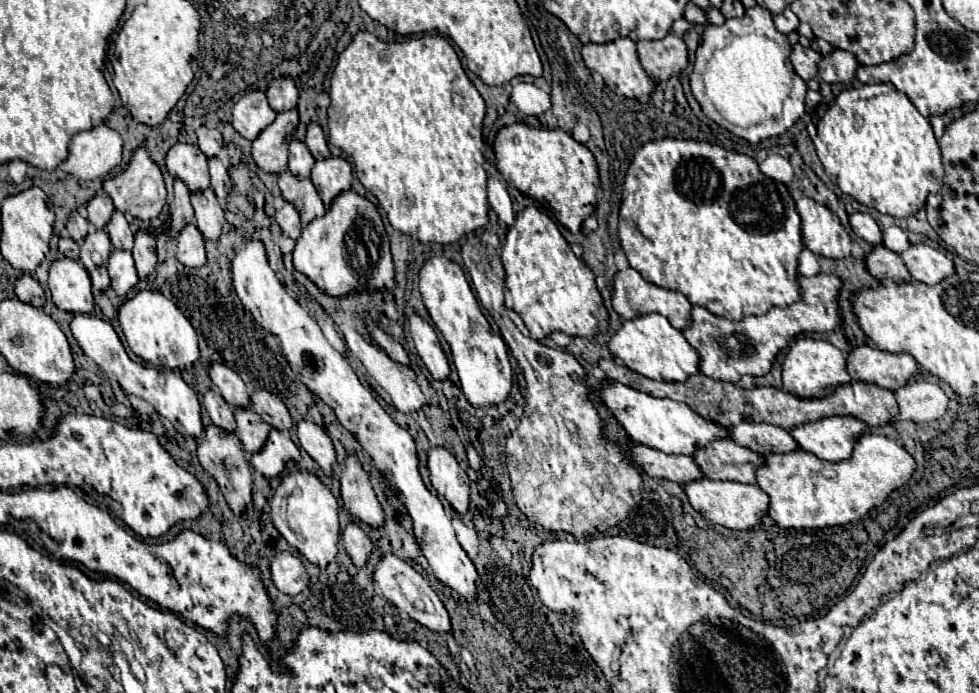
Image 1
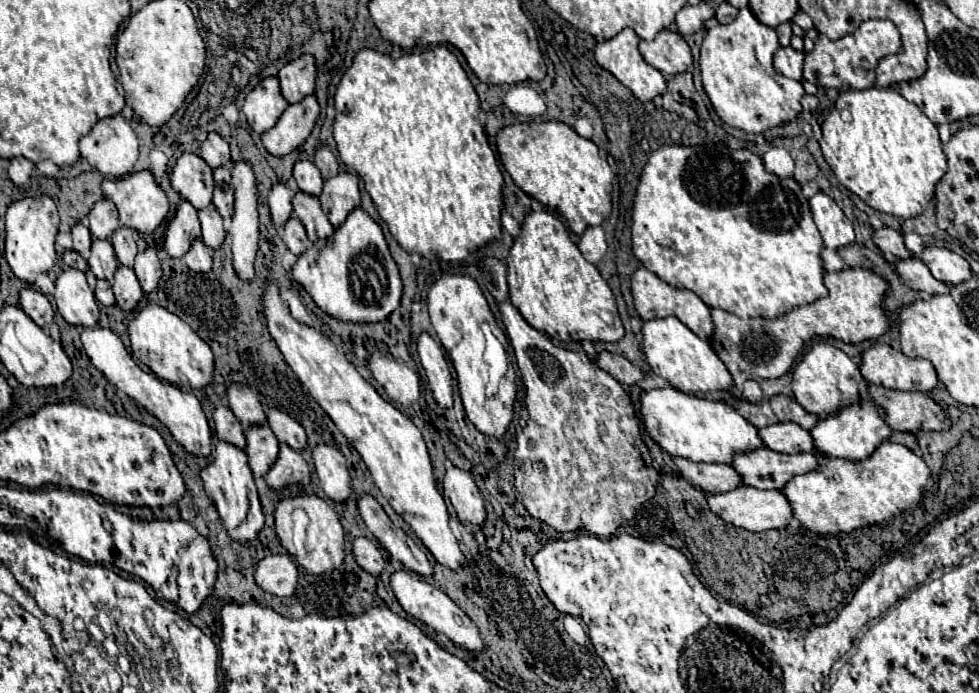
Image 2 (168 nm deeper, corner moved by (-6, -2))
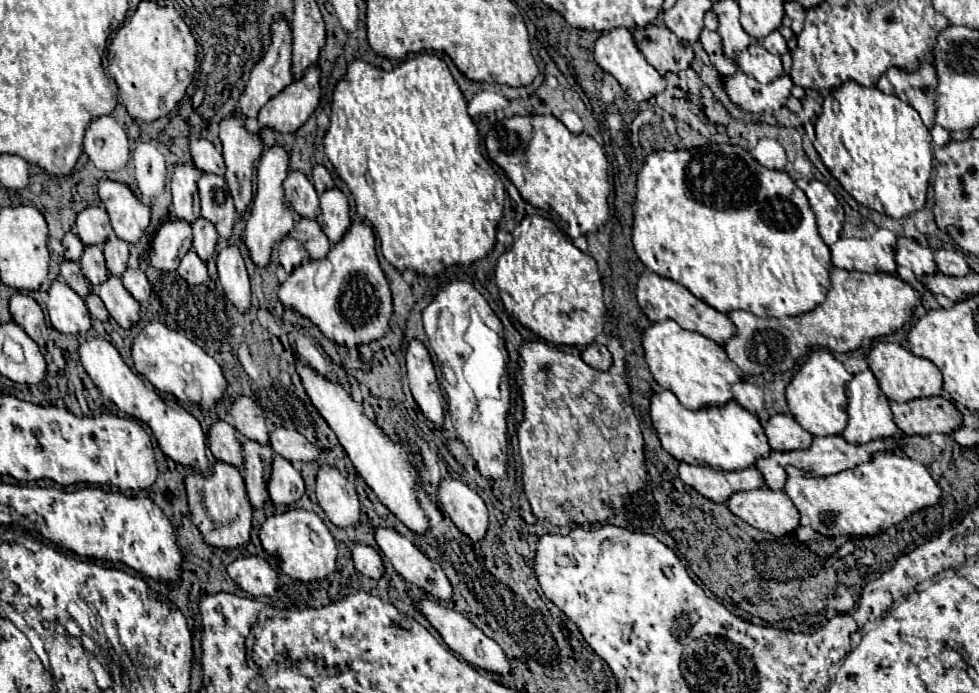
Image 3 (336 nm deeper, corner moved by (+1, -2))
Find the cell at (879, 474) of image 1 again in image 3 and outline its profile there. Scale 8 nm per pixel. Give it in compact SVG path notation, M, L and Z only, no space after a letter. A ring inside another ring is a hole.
M877 453L877 457L873 457L873 461L865 465L857 465L853 469L827 475L827 477L819 477L819 479L805 479L801 477L801 473L789 473L785 493L789 495L789 499L801 513L801 525L813 527L825 537L841 537L841 535L871 537L871 535L877 535L893 527L895 523L905 521L915 511L937 505L941 499L941 487L933 481L925 465L905 455L893 455L893 453Z

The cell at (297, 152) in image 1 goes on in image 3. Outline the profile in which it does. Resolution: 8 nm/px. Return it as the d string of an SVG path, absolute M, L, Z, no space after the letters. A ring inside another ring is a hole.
M289 171L289 177L285 179L285 195L297 215L305 219L317 219L319 197L313 183L303 173Z

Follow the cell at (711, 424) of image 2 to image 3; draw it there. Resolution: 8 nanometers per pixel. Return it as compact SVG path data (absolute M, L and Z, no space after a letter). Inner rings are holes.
M659 391L651 397L651 421L669 455L689 465L705 465L721 471L741 471L753 467L759 457L771 453L767 435L755 415L735 401L725 407L689 411L671 391Z

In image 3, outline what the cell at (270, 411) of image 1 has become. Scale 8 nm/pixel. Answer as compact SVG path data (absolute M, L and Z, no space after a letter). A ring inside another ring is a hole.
M279 427L275 431L271 431L269 435L269 443L273 447L275 453L279 453L281 457L285 457L287 461L295 463L295 461L305 461L305 463L315 463L319 459L319 451L315 445L311 445L301 433L297 433L295 429L285 429Z

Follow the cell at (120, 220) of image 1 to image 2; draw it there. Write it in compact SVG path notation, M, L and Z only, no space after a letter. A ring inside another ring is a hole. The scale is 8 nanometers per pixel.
M118 227L112 235L112 245L116 251L116 257L122 265L132 267L134 265L134 257L136 257L136 241L134 241L134 233L130 227Z

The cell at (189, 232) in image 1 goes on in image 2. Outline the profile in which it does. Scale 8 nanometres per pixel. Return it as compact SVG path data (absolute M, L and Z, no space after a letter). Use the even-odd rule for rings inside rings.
M198 237L198 239L192 243L190 251L184 255L184 261L186 261L186 265L188 265L192 271L202 271L202 273L206 273L206 271L212 269L212 249L206 247L204 241Z

